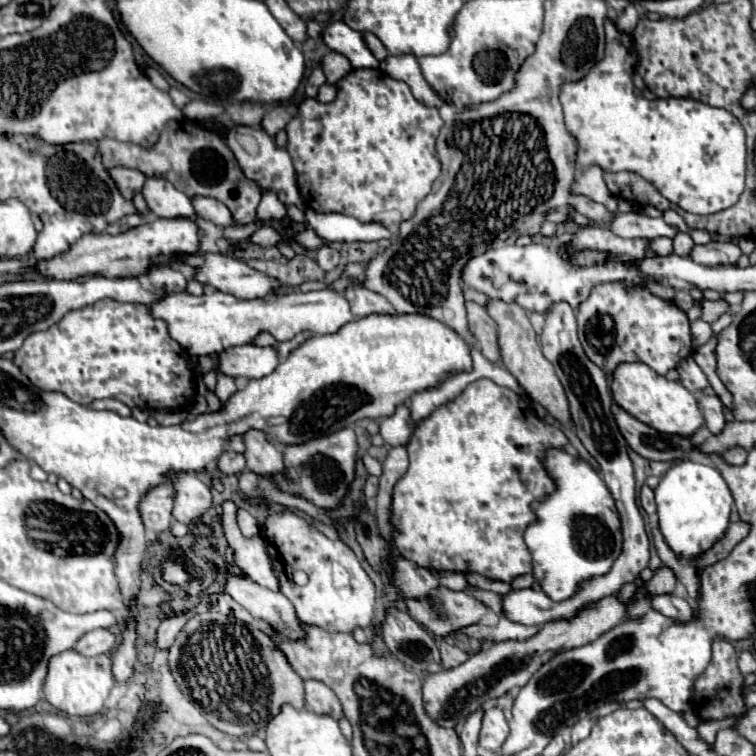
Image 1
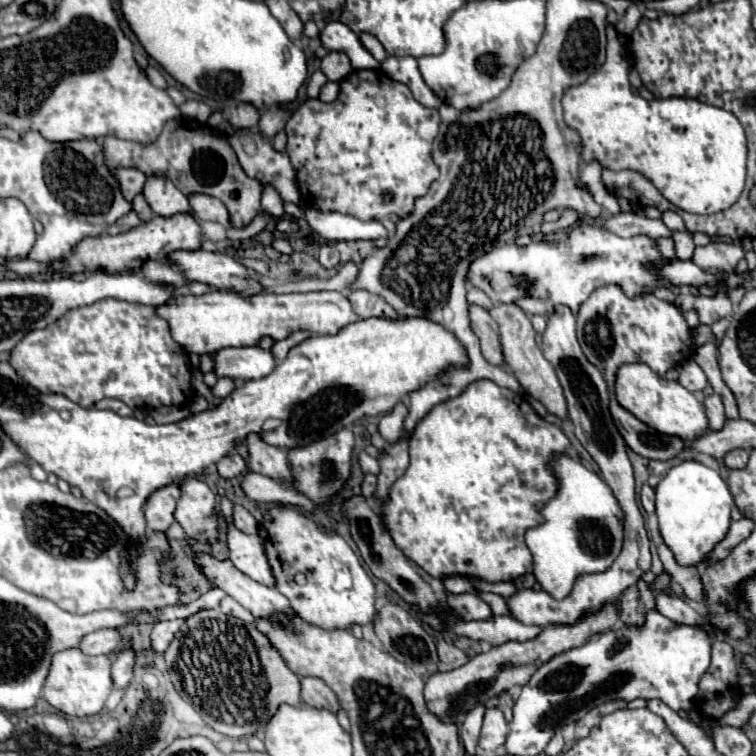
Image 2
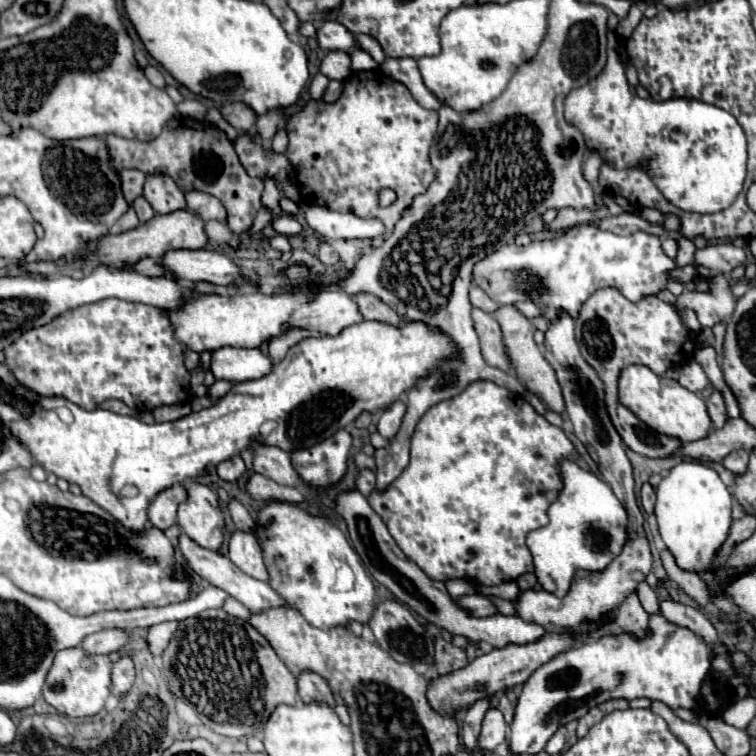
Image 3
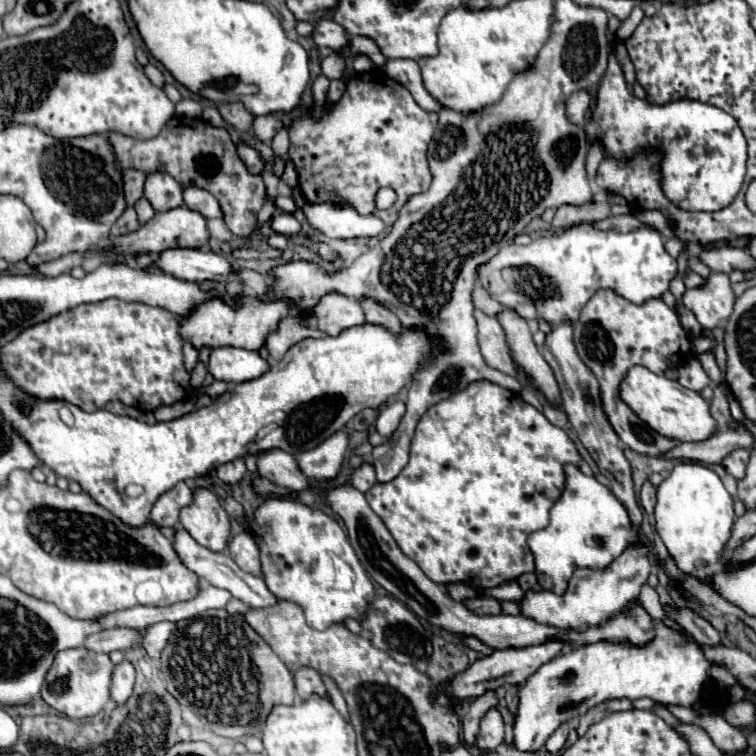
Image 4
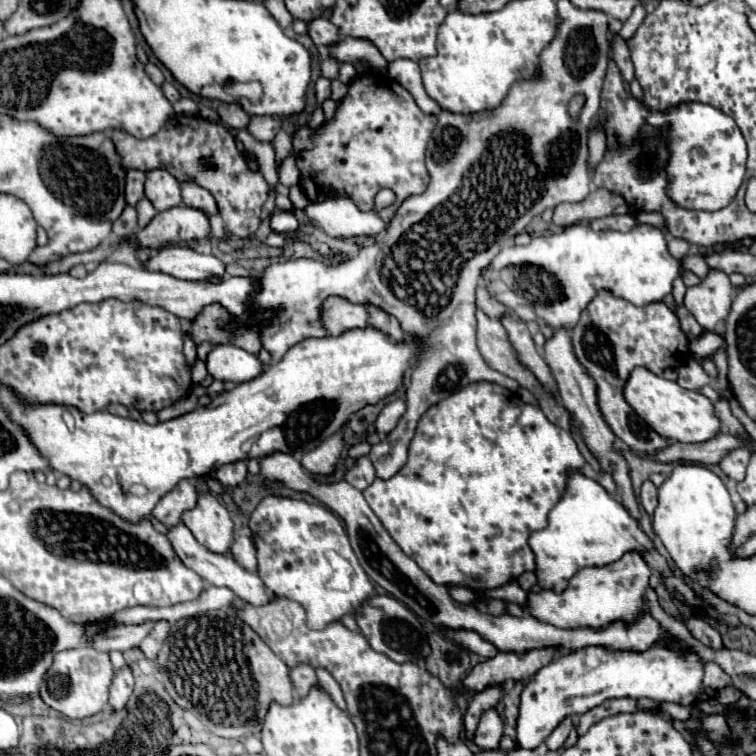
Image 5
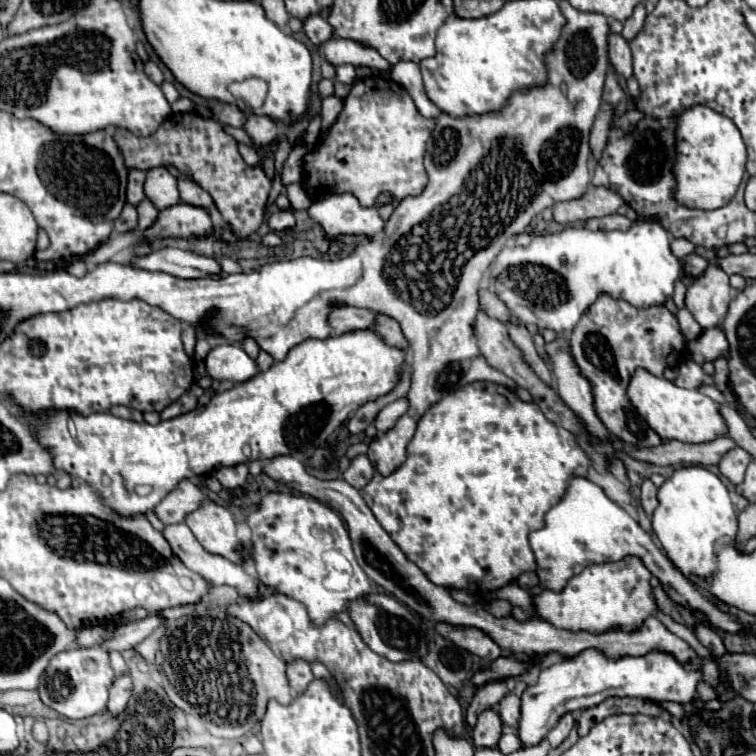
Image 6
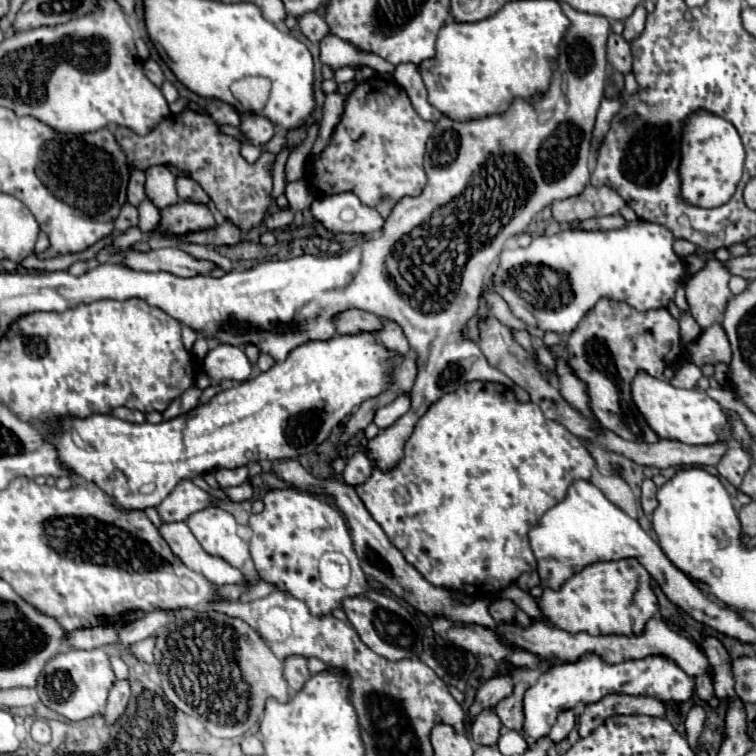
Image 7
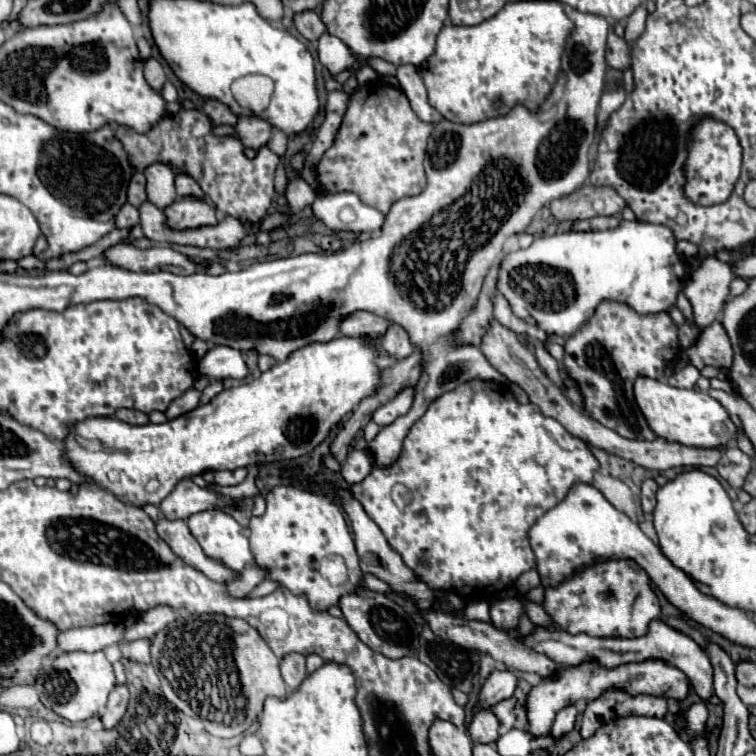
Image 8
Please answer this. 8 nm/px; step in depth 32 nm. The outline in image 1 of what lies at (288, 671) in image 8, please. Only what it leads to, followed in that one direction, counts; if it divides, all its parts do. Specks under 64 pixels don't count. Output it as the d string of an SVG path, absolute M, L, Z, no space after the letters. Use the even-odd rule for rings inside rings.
M304 680L304 698L310 710L324 712L334 716L336 720L342 716L342 706L338 696L320 680Z

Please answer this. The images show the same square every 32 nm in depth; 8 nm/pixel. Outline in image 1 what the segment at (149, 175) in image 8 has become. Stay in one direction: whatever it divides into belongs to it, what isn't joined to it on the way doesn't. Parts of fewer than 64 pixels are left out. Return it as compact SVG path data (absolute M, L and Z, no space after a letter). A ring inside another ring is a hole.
M146 178L142 188L144 200L150 208L150 212L158 218L196 218L196 212L190 204L190 198L182 194L170 180L164 178Z

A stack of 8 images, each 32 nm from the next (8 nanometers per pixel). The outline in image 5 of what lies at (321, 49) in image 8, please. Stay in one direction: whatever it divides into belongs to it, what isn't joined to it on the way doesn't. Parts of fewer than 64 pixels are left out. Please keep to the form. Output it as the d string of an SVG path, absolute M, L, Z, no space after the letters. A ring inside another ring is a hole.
M342 38L340 42L328 46L328 54L340 64L342 62L352 62L352 64L364 62L370 68L378 68L378 70L388 68L388 62L382 58L378 48L370 44L368 40L360 40L360 38Z

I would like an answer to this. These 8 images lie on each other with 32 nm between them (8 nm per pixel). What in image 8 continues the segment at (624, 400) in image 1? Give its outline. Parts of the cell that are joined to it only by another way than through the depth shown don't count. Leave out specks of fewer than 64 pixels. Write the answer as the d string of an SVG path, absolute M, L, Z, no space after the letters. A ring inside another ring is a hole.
M640 376L634 382L634 398L654 434L668 442L680 442L694 448L724 448L736 436L736 426L732 424L726 408L706 392L694 388L682 390L660 380Z

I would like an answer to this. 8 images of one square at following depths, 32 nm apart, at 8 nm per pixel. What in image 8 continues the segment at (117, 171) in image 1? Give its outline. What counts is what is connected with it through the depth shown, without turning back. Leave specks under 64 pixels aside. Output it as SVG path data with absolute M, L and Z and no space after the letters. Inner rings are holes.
M136 172L128 186L128 202L138 208L144 200L146 200L146 178L142 172Z

